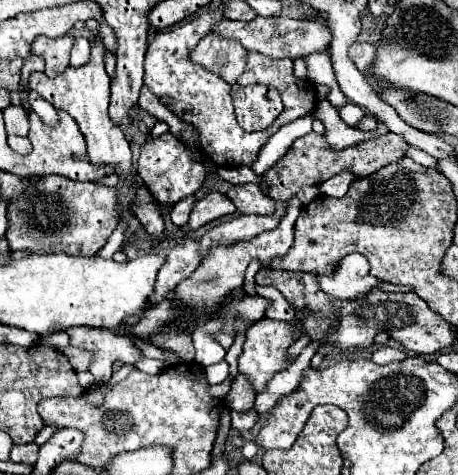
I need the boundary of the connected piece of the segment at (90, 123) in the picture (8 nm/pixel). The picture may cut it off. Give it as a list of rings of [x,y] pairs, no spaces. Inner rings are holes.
[[[101,36],[91,38],[91,60],[83,68],[67,68],[57,78],[49,78],[44,72],[31,74],[31,90],[57,110],[65,110],[77,124],[87,142],[87,160],[95,166],[113,166],[121,178],[131,178],[131,150],[123,132],[111,122],[107,114],[111,78],[105,72],[105,48]]]

